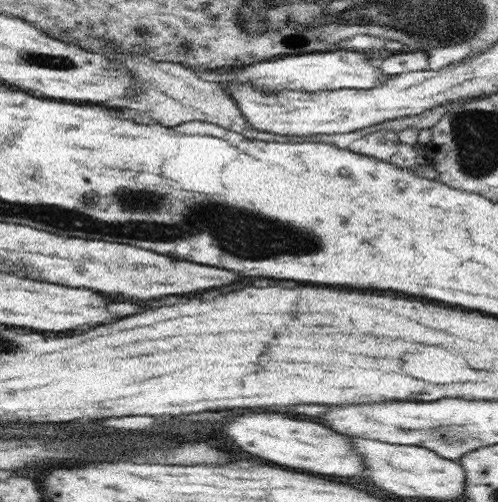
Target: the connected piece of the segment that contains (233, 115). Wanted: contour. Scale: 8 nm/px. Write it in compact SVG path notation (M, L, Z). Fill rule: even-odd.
M146 55L132 56L132 58L120 58L118 62L124 62L138 80L136 96L130 102L130 108L147 110L154 118L154 122L160 122L162 126L172 128L179 124L200 120L214 123L229 131L239 132L246 138L256 140L286 140L284 136L272 136L270 132L256 130L248 124L238 104L229 93L217 82L208 82L199 78L192 69L175 63L174 61L155 61Z

